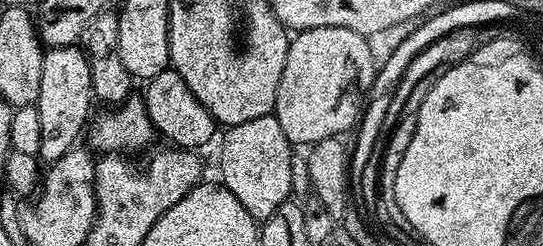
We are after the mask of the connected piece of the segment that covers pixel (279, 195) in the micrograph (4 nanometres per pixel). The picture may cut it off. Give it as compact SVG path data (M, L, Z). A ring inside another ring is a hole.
M275 113L258 116L258 120L246 120L246 124L229 126L223 131L224 139L220 142L220 178L219 181L250 212L250 216L263 220L274 214L282 203L289 201L292 190L292 150L286 132L282 132L282 124L278 124Z

